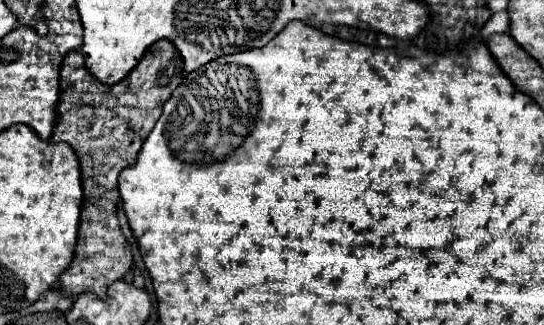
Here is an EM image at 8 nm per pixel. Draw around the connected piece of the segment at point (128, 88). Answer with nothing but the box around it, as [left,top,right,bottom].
[50,39,184,299]

